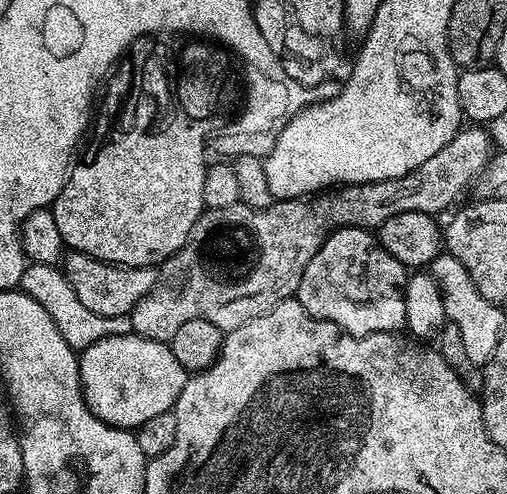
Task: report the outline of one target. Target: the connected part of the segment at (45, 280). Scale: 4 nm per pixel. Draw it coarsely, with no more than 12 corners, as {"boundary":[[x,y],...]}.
{"boundary":[[29,263],[20,288],[71,348],[132,332],[131,315],[78,302],[57,265]]}

